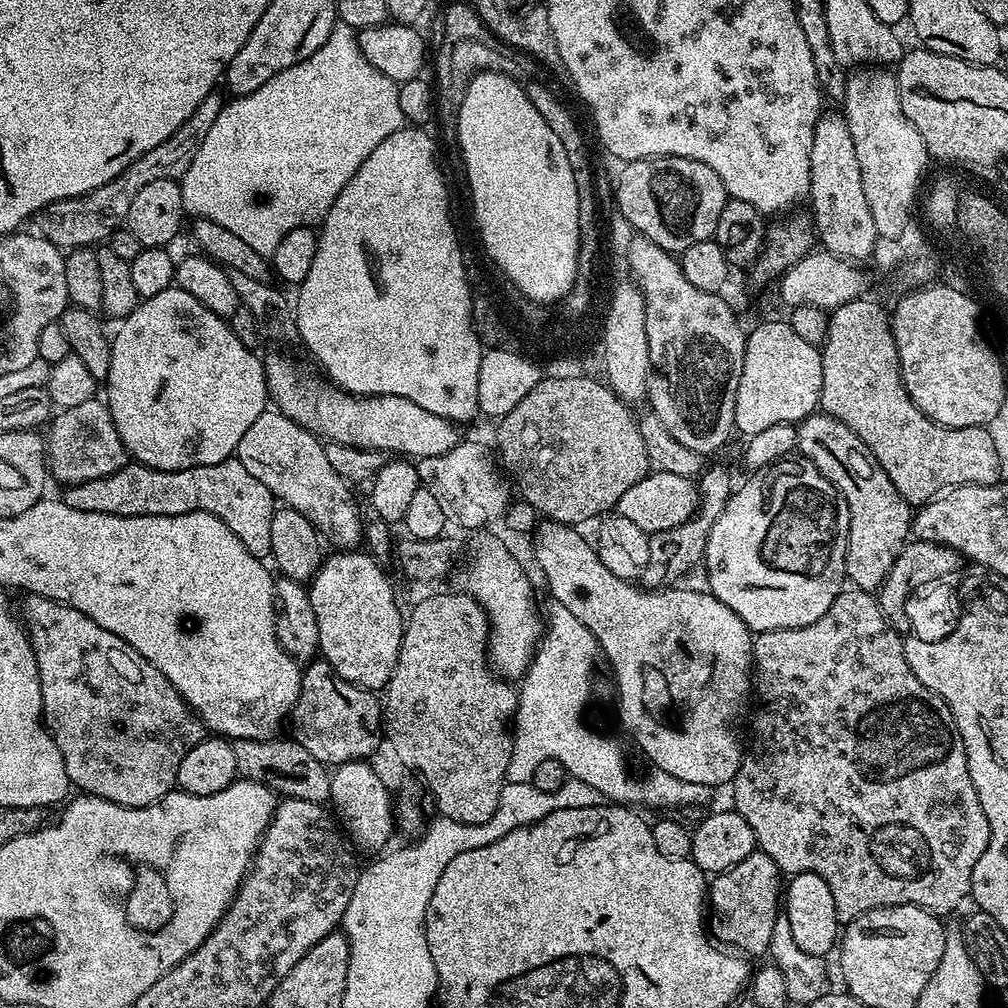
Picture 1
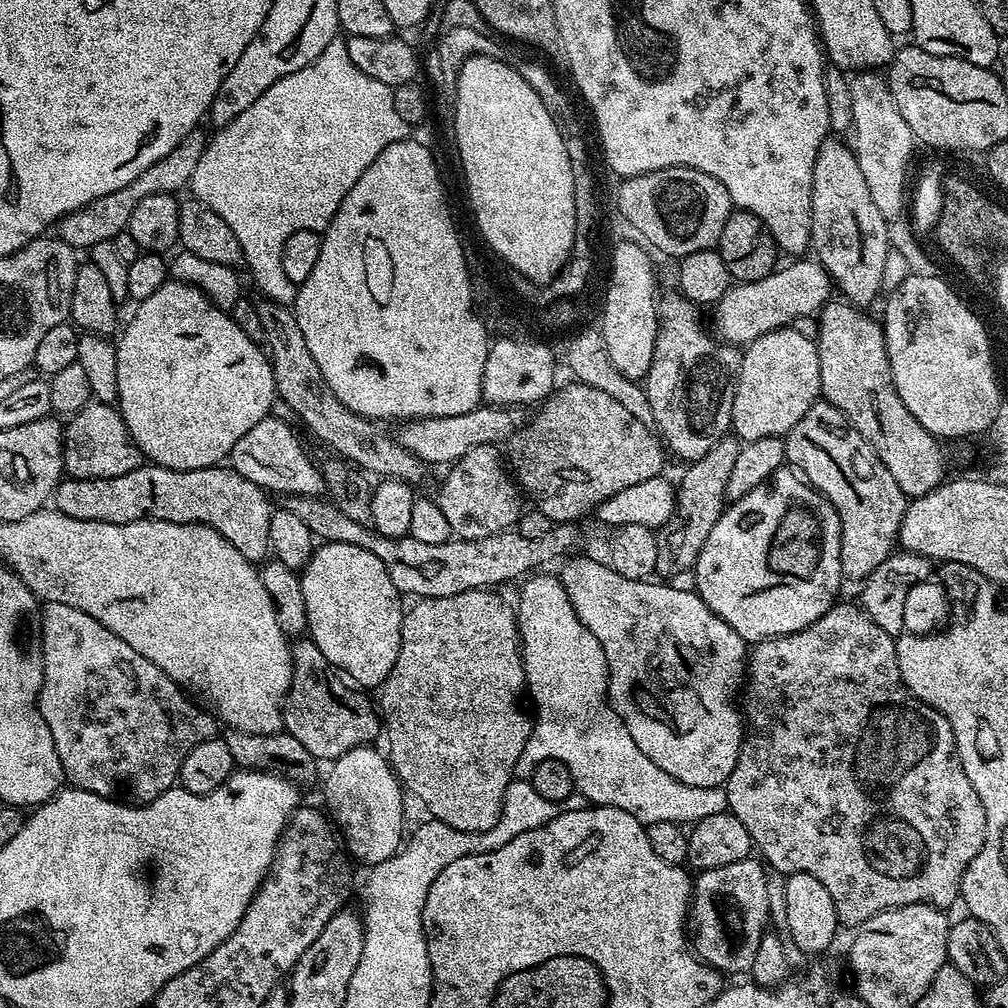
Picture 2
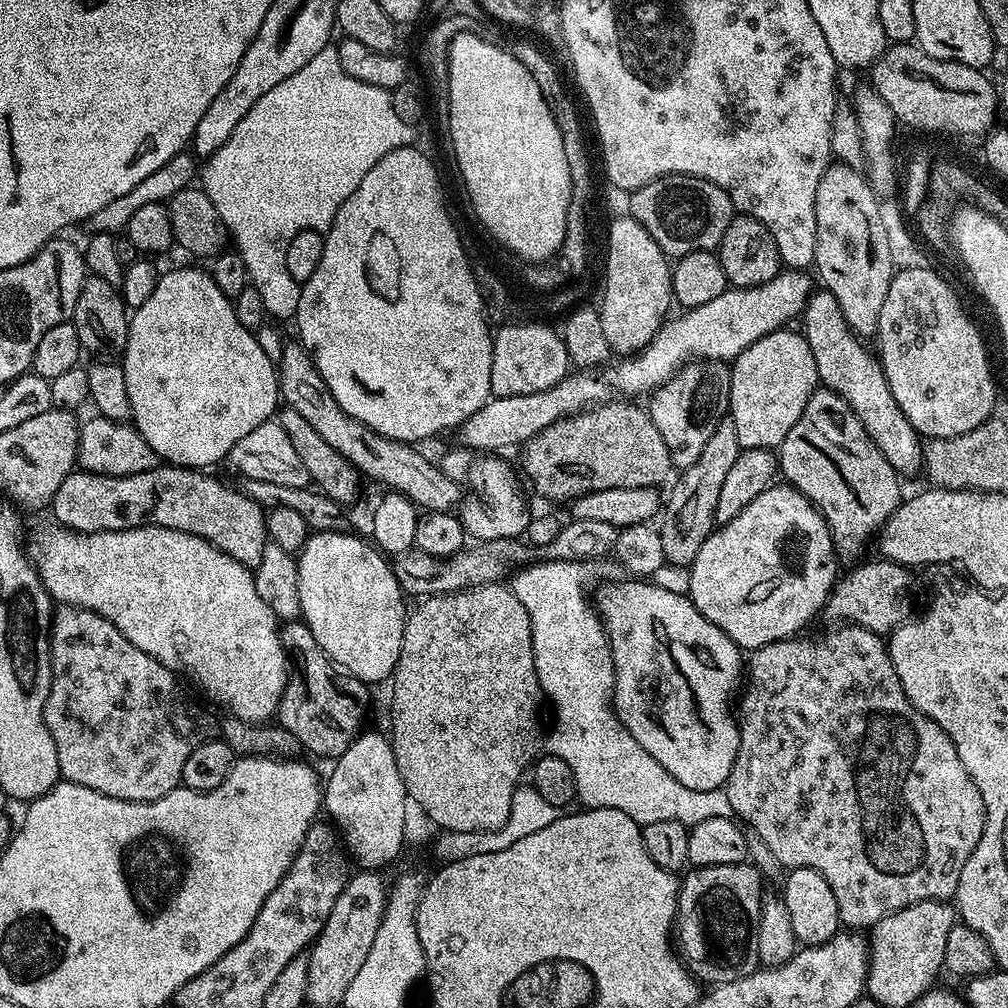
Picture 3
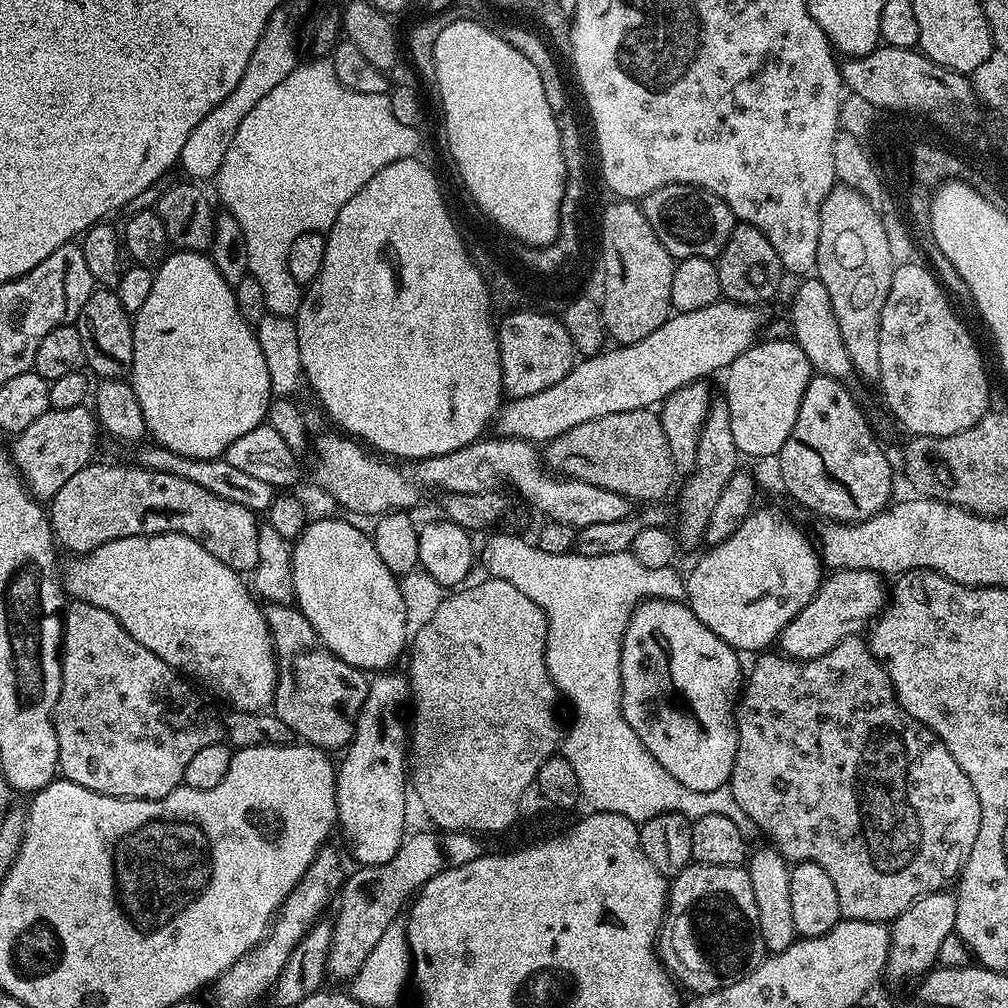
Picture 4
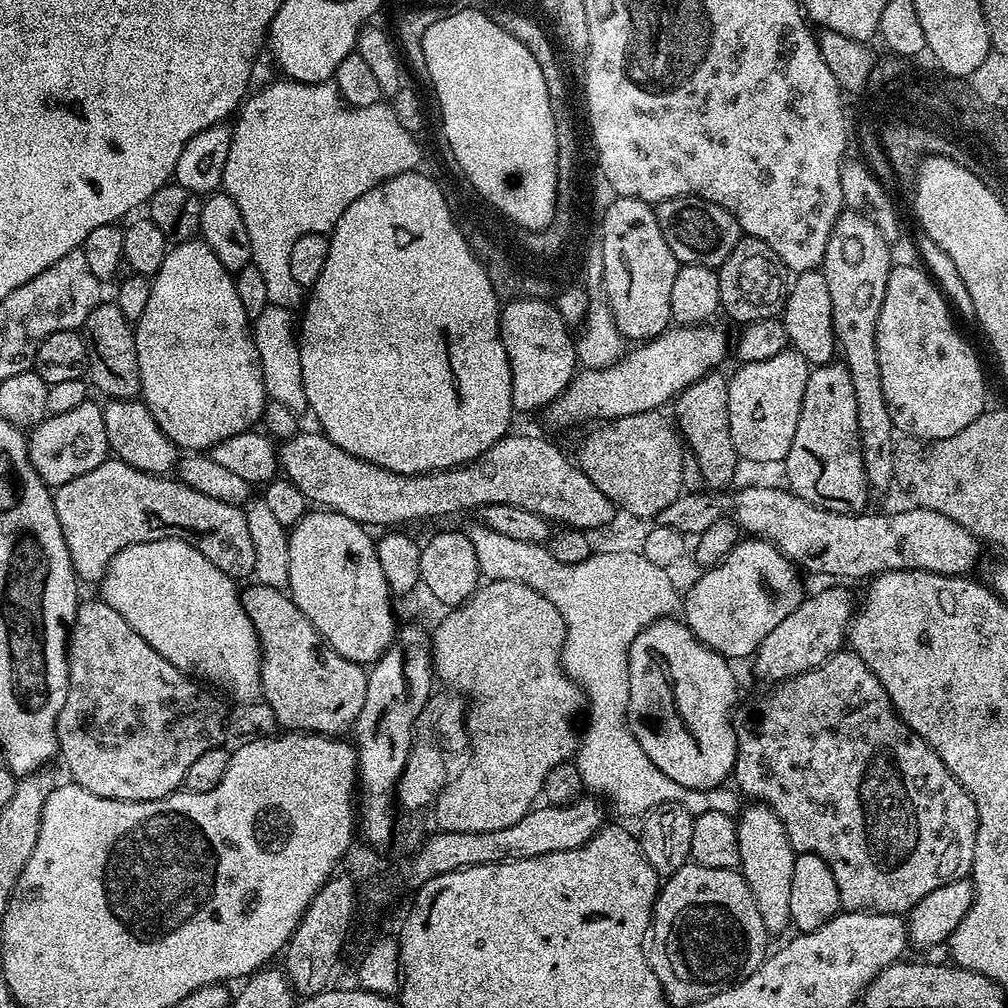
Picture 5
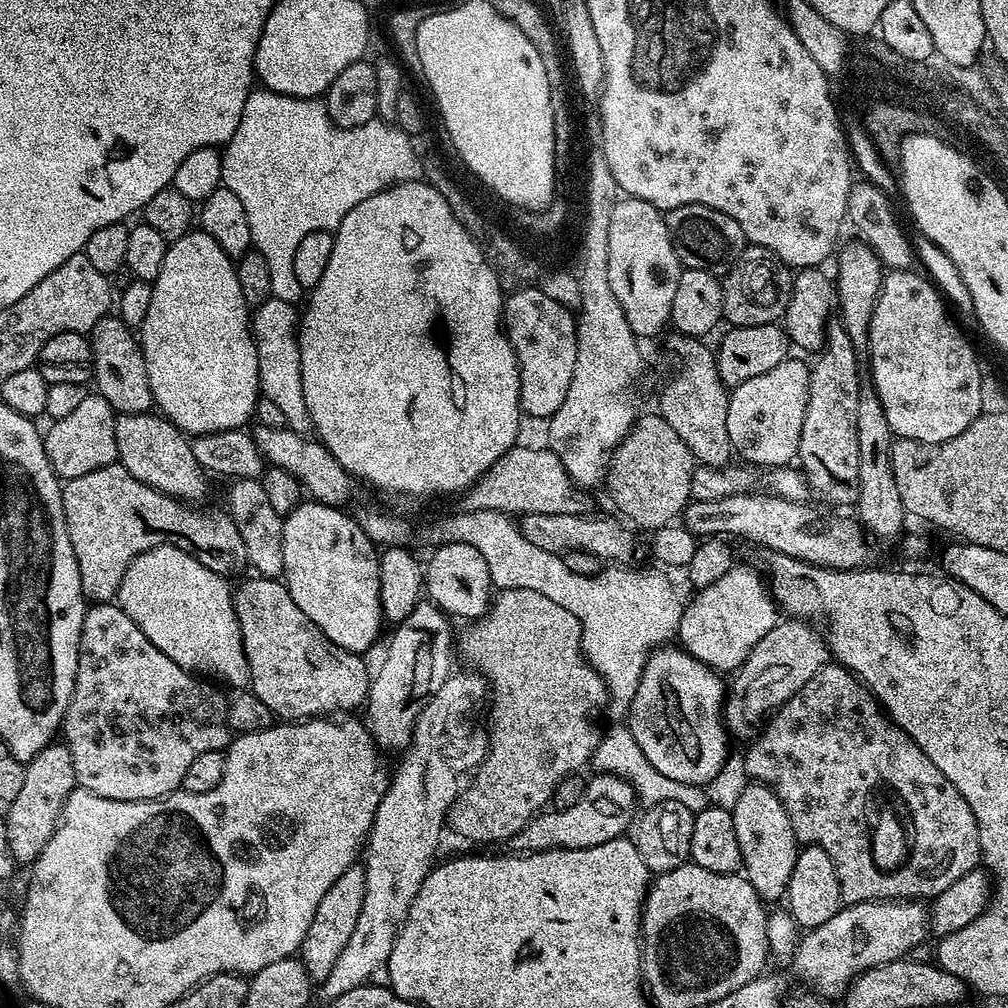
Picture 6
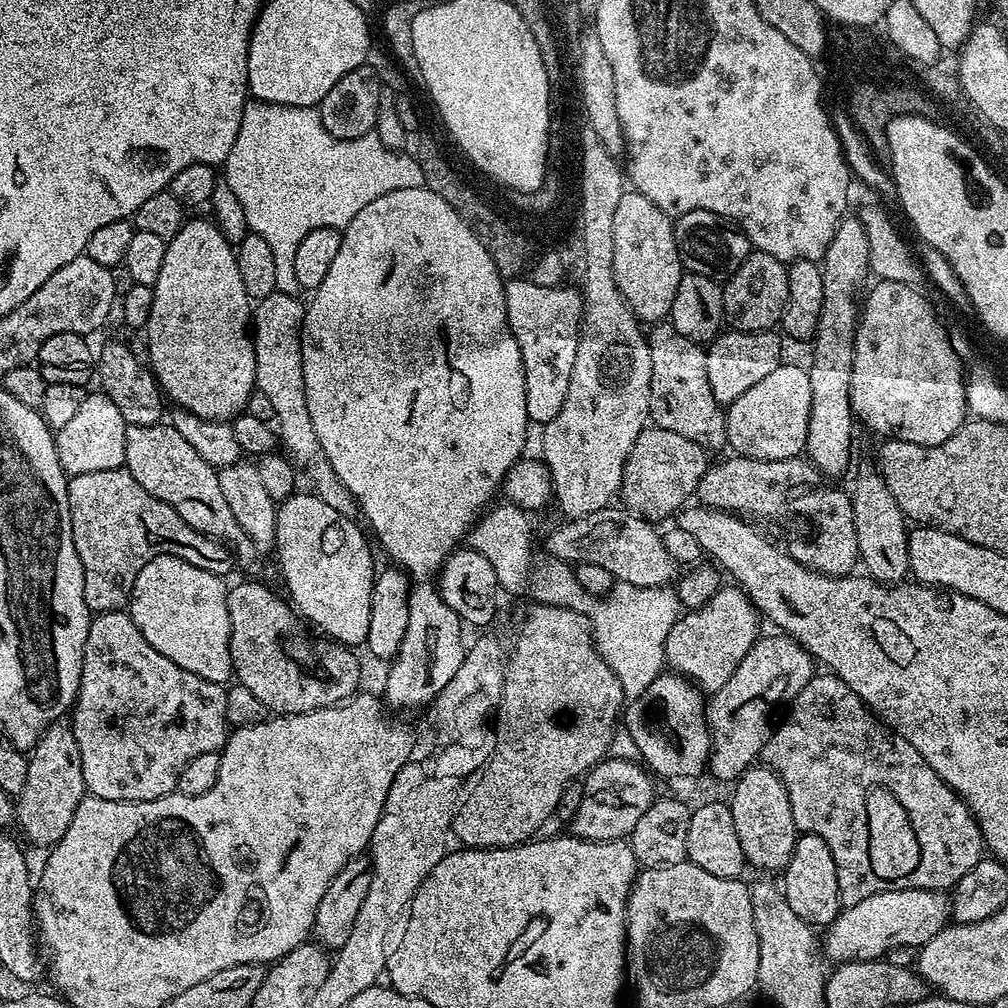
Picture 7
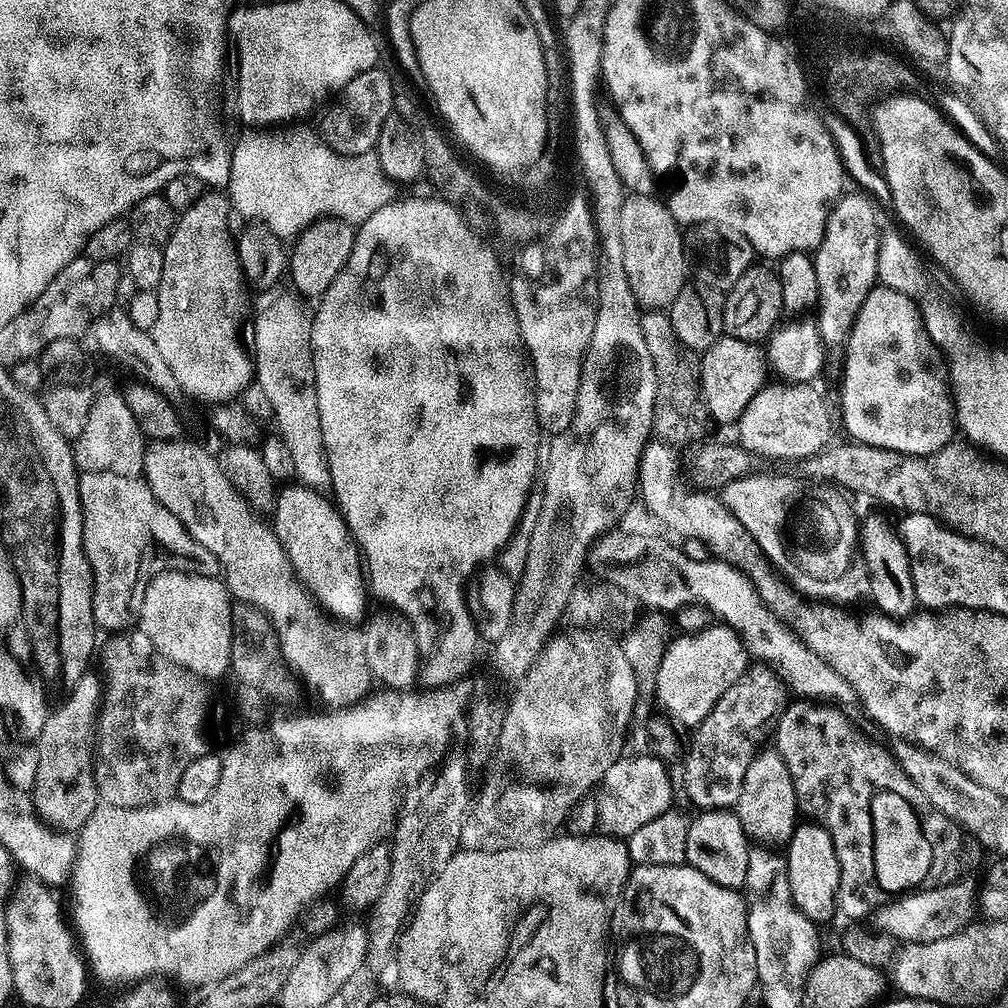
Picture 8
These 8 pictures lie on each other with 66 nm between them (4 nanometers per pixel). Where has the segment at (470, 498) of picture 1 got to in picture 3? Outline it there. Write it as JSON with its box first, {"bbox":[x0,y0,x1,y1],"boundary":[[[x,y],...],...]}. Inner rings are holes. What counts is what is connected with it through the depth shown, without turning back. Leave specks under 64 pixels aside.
{"bbox":[458,456,532,543],"boundary":[[[488,456],[481,468],[479,465],[478,476],[480,472],[480,484],[482,486],[482,498],[472,500],[467,503],[465,501],[458,510],[460,524],[463,526],[465,533],[472,539],[478,538],[480,542],[488,543],[490,541],[517,539],[527,533],[528,524],[532,517],[531,510],[528,510],[526,498],[522,492],[522,488],[518,482],[518,478],[513,468],[500,456]]]}

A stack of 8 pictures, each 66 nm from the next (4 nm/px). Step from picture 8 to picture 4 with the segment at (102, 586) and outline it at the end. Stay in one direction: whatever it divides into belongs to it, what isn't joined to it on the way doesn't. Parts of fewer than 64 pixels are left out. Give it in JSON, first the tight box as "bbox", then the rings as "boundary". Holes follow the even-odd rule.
{"bbox":[52,462,260,574],"boundary":[[[93,462],[78,470],[78,474],[52,496],[52,535],[61,549],[83,554],[118,538],[173,532],[194,538],[194,542],[210,550],[218,562],[236,572],[251,574],[256,569],[260,529],[257,513],[246,510],[246,506],[238,502],[226,502],[226,498],[218,498],[218,494],[210,494],[210,490],[178,478],[178,474],[131,467],[116,464],[111,468],[108,464]]]}

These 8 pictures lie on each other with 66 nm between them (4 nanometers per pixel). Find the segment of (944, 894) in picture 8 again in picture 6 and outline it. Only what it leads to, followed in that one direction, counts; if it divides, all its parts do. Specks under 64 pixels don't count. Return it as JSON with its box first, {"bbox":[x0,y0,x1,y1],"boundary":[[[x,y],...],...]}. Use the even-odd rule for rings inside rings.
{"bbox":[794,903,930,998],"boundary":[[[923,903],[849,904],[841,907],[830,922],[822,922],[822,926],[803,933],[794,949],[796,972],[809,980],[821,997],[840,998],[860,973],[904,958],[911,947],[926,940],[929,932],[930,912]]]}

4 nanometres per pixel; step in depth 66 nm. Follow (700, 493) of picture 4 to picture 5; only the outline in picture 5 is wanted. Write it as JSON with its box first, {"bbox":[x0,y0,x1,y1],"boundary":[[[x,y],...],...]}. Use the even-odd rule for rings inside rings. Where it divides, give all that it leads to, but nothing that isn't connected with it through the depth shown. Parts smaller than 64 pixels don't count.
{"bbox":[674,370,738,490],"boundary":[[[713,370],[681,392],[674,401],[675,423],[687,451],[696,457],[700,479],[709,489],[724,490],[736,476],[738,457],[730,438],[730,406],[728,405],[728,376]]]}

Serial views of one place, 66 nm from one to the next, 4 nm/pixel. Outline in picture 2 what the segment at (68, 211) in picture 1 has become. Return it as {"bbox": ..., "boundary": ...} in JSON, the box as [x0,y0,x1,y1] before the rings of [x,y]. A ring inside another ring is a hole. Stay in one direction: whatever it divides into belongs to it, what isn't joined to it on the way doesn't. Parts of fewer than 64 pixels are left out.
{"bbox":[58,130,206,250],"boundary":[[[197,130],[186,134],[182,138],[182,142],[178,142],[178,146],[174,146],[174,150],[170,150],[166,154],[166,158],[154,162],[154,166],[150,166],[150,170],[142,170],[142,174],[128,179],[126,186],[122,186],[122,190],[114,190],[114,194],[106,194],[61,217],[58,221],[59,239],[64,240],[71,248],[77,250],[83,250],[83,248],[91,250],[98,242],[115,241],[116,235],[127,229],[130,214],[134,214],[134,206],[138,206],[138,202],[142,202],[142,198],[150,198],[150,194],[166,194],[167,192],[180,194],[183,188],[185,191],[191,185],[194,169],[197,168],[198,161],[202,159],[204,153],[206,136],[203,136],[202,133],[203,131]]]}

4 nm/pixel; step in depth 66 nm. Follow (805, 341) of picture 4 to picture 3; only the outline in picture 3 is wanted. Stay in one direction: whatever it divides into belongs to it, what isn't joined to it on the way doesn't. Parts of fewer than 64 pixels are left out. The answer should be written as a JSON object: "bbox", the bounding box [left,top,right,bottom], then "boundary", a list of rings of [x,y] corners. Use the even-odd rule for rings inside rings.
{"bbox":[802,290,922,473],"boundary":[[[827,290],[813,291],[804,304],[803,320],[802,334],[810,346],[810,354],[814,354],[820,384],[838,393],[850,410],[858,414],[858,422],[862,422],[866,434],[876,443],[896,473],[919,473],[922,468],[922,437],[914,430],[914,426],[910,426],[906,414],[898,410],[898,402],[894,402],[890,394],[883,366],[873,353],[871,356],[864,349],[865,341],[846,322],[834,294]]]}

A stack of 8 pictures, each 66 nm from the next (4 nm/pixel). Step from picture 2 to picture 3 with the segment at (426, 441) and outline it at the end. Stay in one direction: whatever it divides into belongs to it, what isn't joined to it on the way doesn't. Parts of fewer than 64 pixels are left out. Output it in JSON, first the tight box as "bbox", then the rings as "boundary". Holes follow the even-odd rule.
{"bbox":[459,370,609,454],"boundary":[[[580,370],[575,374],[565,376],[554,386],[550,386],[550,390],[542,390],[538,394],[490,398],[460,425],[459,443],[469,450],[485,448],[485,453],[496,454],[500,452],[499,448],[508,448],[511,444],[523,445],[552,423],[603,404],[609,399],[608,384],[602,377],[595,376],[597,374],[595,371]]]}

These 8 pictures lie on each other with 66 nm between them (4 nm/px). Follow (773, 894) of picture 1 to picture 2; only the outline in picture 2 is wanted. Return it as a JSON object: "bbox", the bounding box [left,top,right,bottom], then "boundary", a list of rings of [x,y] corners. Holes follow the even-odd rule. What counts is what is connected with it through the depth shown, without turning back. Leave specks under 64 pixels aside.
{"bbox":[690,858,770,974],"boundary":[[[749,858],[742,862],[730,862],[730,866],[705,868],[695,877],[690,905],[690,947],[704,963],[721,973],[748,974],[752,971],[761,933],[770,924],[765,869],[759,859]],[[728,904],[732,904],[736,911],[741,930],[748,932],[741,938],[740,944],[728,944]]]}

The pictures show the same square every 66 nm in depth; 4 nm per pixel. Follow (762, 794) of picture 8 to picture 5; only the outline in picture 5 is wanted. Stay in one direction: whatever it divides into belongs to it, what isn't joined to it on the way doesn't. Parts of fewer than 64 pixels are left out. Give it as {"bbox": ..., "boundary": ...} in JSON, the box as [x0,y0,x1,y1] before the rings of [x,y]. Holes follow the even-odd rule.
{"bbox":[736,802,798,934],"boundary":[[[752,802],[739,813],[736,829],[740,855],[738,870],[746,878],[746,886],[750,886],[750,894],[754,894],[754,906],[758,906],[758,914],[762,917],[766,930],[769,934],[789,931],[792,922],[790,886],[798,853],[790,846],[790,838],[786,838],[782,822],[768,805]]]}

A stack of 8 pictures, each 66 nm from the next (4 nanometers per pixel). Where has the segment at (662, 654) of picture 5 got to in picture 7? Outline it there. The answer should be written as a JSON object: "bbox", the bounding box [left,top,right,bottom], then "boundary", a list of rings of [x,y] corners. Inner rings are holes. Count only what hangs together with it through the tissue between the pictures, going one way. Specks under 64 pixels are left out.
{"bbox":[622,674,712,777],"boundary":[[[661,674],[654,678],[646,694],[627,705],[622,720],[628,723],[625,724],[626,731],[638,746],[639,759],[657,777],[696,776],[705,771],[708,757],[712,754],[706,696],[691,680],[685,680],[679,674]]]}

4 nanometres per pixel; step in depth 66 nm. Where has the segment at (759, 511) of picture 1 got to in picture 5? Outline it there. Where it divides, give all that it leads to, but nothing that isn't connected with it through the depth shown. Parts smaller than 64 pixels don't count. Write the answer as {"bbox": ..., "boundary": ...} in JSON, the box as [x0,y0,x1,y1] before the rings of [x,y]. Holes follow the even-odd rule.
{"bbox":[682,538,802,658],"boundary":[[[744,538],[740,543],[726,554],[721,564],[715,564],[712,568],[705,568],[699,574],[700,577],[693,582],[682,596],[682,619],[688,628],[703,642],[707,648],[712,648],[717,654],[725,658],[732,656],[751,657],[760,647],[762,638],[790,614],[802,599],[800,593],[800,580],[796,577],[798,568],[789,560],[775,544],[759,538]]]}

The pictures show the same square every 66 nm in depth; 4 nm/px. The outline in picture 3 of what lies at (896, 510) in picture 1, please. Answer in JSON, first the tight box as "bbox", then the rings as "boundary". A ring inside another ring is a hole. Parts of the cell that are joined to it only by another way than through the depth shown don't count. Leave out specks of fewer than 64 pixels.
{"bbox":[778,386,902,566],"boundary":[[[820,386],[806,402],[802,418],[786,434],[778,449],[778,472],[797,488],[824,516],[832,529],[837,557],[848,566],[861,559],[868,539],[880,529],[902,503],[901,477],[878,450],[858,422],[858,414],[836,392]]]}

